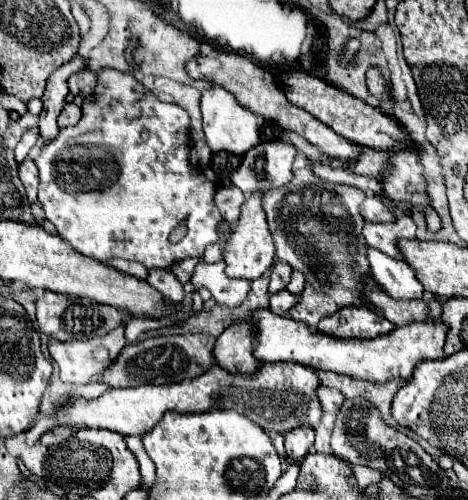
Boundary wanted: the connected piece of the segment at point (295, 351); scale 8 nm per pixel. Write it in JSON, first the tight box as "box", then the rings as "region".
{"box":[252,309,448,381],"region":[[[268,309],[256,311],[252,319],[258,325],[256,333],[256,357],[264,363],[276,361],[294,361],[312,369],[336,371],[358,379],[368,381],[388,381],[394,377],[408,379],[414,367],[426,359],[442,359],[442,347],[446,341],[448,327],[438,321],[426,323],[410,323],[396,327],[392,333],[374,337],[374,339],[336,339],[332,335],[322,335],[318,331],[310,331],[310,327],[302,321],[294,321],[290,317],[278,317]]]}

